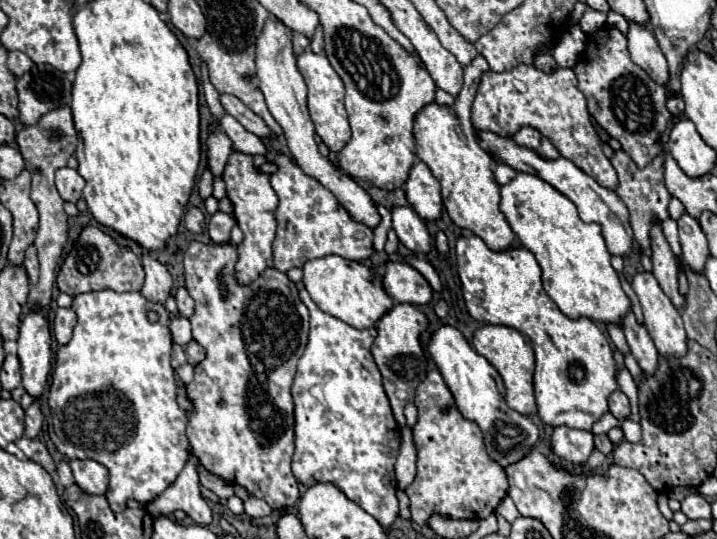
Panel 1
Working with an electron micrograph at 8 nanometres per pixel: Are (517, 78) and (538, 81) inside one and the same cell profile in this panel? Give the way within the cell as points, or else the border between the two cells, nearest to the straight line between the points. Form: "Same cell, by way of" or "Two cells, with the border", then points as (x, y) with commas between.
Same cell, by way of (530, 81)

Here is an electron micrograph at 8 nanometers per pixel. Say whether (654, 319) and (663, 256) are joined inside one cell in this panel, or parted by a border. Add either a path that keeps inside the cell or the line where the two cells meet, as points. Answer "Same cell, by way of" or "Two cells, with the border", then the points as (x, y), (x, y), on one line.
Two cells, with the border (652, 272), (657, 282), (659, 282), (661, 290), (671, 299), (675, 308), (681, 310)

